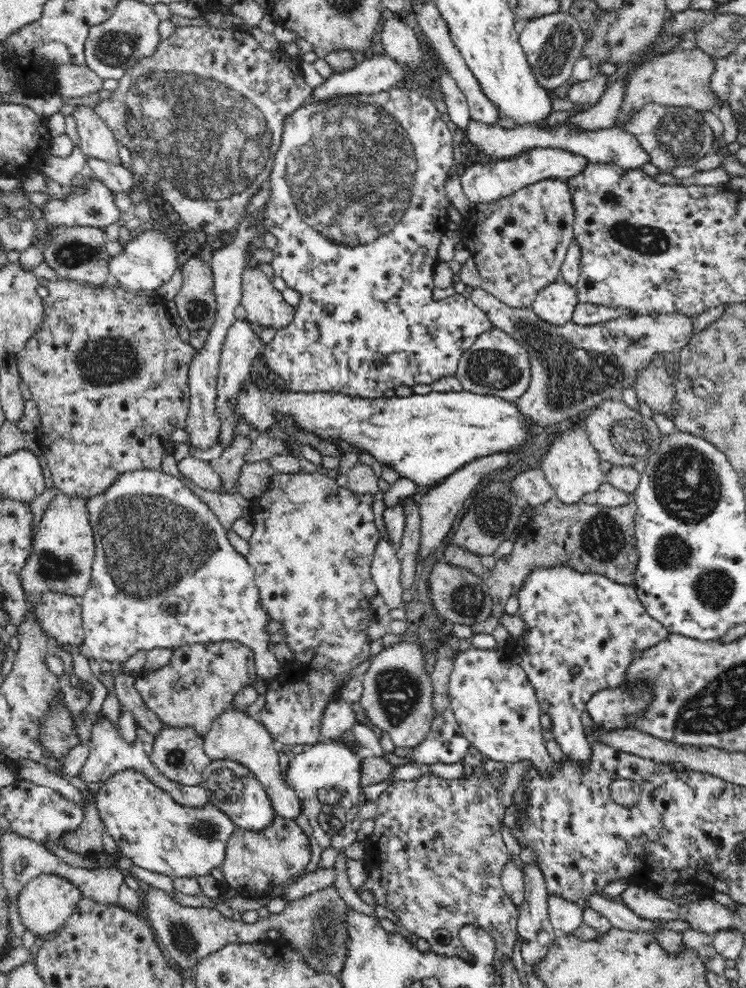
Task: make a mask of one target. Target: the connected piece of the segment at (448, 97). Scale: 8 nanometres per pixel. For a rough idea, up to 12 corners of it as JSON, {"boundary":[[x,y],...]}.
{"boundary":[[440,70],[442,109],[462,130],[471,121],[469,104],[449,73]]}

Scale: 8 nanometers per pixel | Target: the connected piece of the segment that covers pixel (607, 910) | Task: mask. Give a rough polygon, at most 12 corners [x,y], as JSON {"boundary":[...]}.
{"boundary":[[592,894],[591,908],[616,929],[654,939],[666,921],[642,918],[626,905]]}

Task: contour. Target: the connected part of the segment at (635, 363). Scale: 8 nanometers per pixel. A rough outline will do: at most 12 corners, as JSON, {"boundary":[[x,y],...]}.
{"boundary":[[481,286],[463,294],[528,351],[516,402],[533,434],[622,401],[658,354],[680,313],[556,326]]}

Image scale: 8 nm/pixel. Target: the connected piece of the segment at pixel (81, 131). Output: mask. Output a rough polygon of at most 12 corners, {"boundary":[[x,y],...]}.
{"boundary":[[78,105],[84,156],[122,165],[120,142],[89,107]]}

